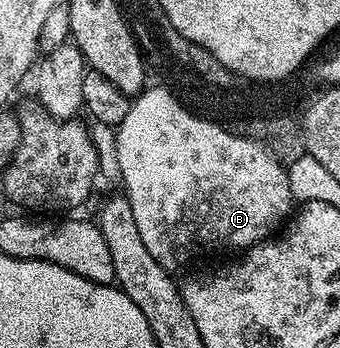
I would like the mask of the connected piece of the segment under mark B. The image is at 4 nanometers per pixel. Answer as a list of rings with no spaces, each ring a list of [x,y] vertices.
[[[149,87],[132,98],[127,111],[127,119],[123,119],[123,123],[116,126],[115,129],[119,167],[121,168],[120,184],[123,186],[125,196],[128,197],[131,203],[131,211],[135,215],[135,224],[139,226],[139,236],[143,239],[147,251],[151,251],[151,255],[155,255],[157,262],[164,269],[170,271],[178,271],[177,269],[183,268],[192,257],[197,257],[200,253],[213,253],[216,249],[237,249],[236,251],[250,249],[257,242],[264,241],[270,235],[276,234],[286,224],[287,218],[295,209],[286,166],[266,146],[249,137],[238,137],[233,133],[229,133],[223,125],[210,121],[197,113],[196,115],[191,110],[184,109],[181,106],[180,99],[175,94],[168,93],[165,89],[152,89],[152,87]]]

